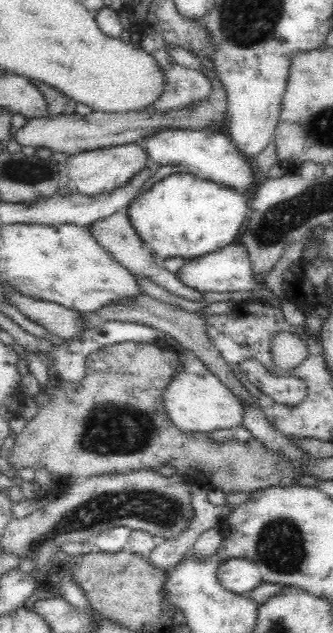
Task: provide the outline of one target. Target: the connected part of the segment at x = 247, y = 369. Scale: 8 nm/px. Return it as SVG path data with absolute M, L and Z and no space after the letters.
M244 359L239 364L247 379L276 403L294 406L307 397L308 385L305 380L290 374L276 376L256 359Z

